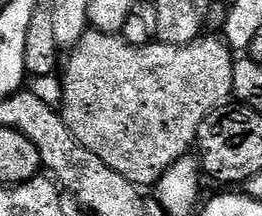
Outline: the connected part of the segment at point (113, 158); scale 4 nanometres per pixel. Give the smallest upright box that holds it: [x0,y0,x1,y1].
[60,30,235,189]

